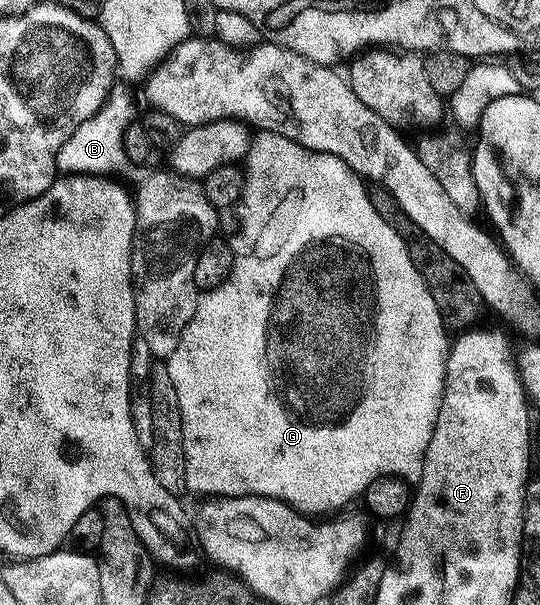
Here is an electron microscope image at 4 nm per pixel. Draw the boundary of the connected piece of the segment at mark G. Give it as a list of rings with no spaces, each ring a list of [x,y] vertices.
[[[259,130],[252,137],[251,146],[247,149],[243,172],[243,195],[239,197],[237,213],[243,223],[235,234],[235,239],[230,239],[229,245],[233,256],[233,268],[229,276],[217,288],[206,291],[195,303],[195,311],[189,320],[189,324],[183,330],[183,338],[177,344],[175,351],[179,354],[207,354],[207,362],[174,362],[172,358],[166,359],[165,365],[169,372],[169,380],[173,380],[173,388],[177,388],[177,404],[181,408],[181,420],[183,421],[183,443],[185,444],[185,472],[187,473],[187,490],[195,494],[207,494],[203,496],[218,496],[220,498],[272,498],[278,502],[284,502],[286,506],[292,506],[300,514],[308,516],[327,516],[330,510],[339,510],[346,502],[358,499],[378,478],[401,478],[404,480],[418,480],[423,477],[423,460],[429,440],[435,431],[435,421],[441,408],[443,399],[443,385],[447,382],[447,351],[449,349],[448,327],[439,305],[433,300],[421,272],[415,267],[415,261],[411,259],[408,239],[399,235],[400,231],[387,221],[384,215],[373,208],[371,196],[364,179],[360,178],[342,165],[337,156],[326,154],[320,150],[310,150],[300,142],[294,142],[292,138],[286,138],[280,134],[274,134],[272,130]]]

